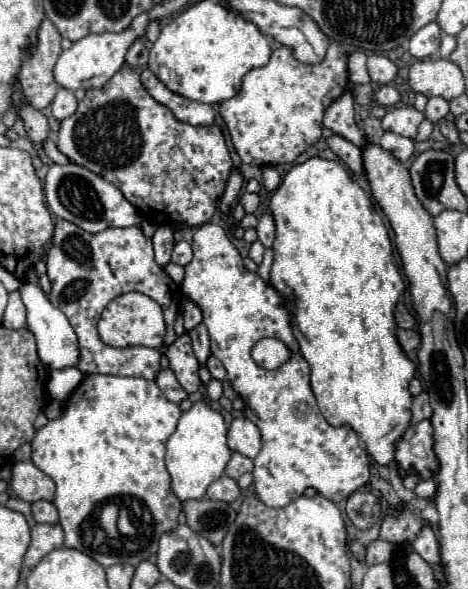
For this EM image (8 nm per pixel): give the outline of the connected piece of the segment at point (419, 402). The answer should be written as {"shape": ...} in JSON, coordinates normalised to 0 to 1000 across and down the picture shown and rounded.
{"shape":[[[902,666],[885,676],[880,683],[880,723],[889,723],[893,716],[902,716],[906,710],[919,710],[923,706],[923,693],[919,693],[919,683],[915,683],[915,669]]]}

